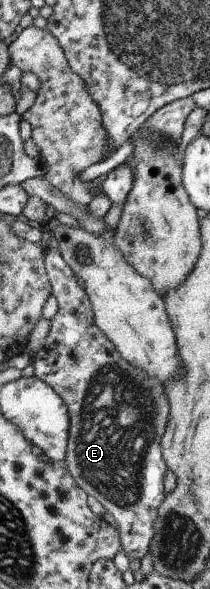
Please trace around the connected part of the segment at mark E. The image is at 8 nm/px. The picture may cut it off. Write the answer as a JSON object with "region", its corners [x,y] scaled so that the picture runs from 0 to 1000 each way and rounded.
{"region":[[[257,413],[205,423],[205,428],[210,457],[238,499],[271,513],[271,528],[238,540],[205,587],[148,604],[162,638],[281,671],[324,699],[324,742],[295,786],[305,795],[410,840],[443,842],[538,876],[571,913],[571,932],[610,951],[671,951],[705,937],[748,861],[790,839],[771,822],[795,798],[757,761],[757,745],[786,730],[805,696],[776,652],[605,618],[448,552],[419,503],[367,482],[348,460],[310,448]]]}

